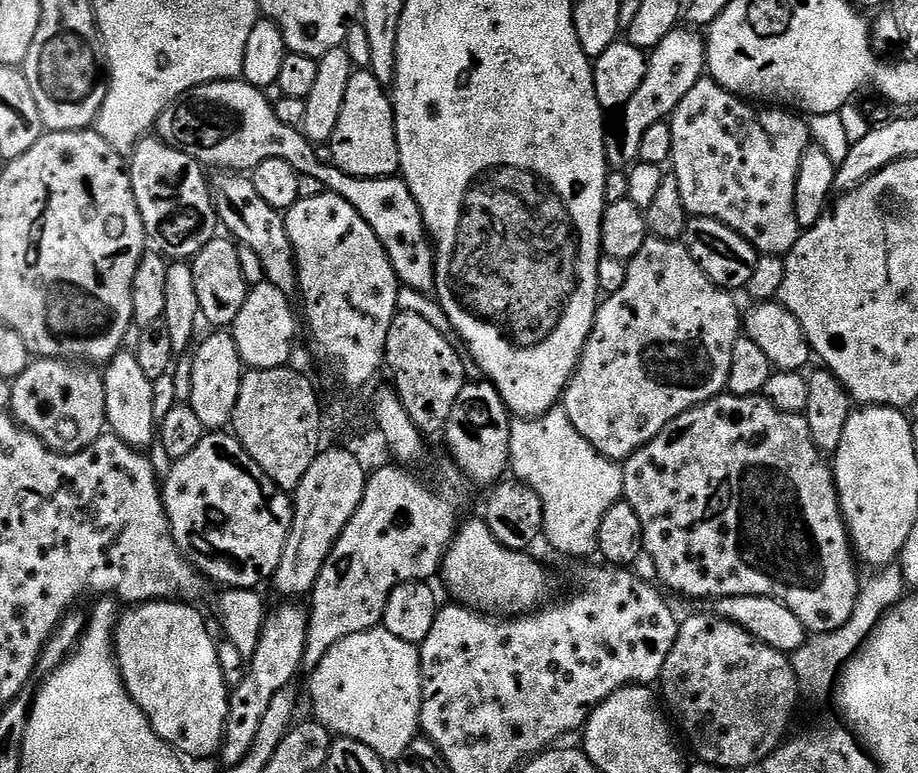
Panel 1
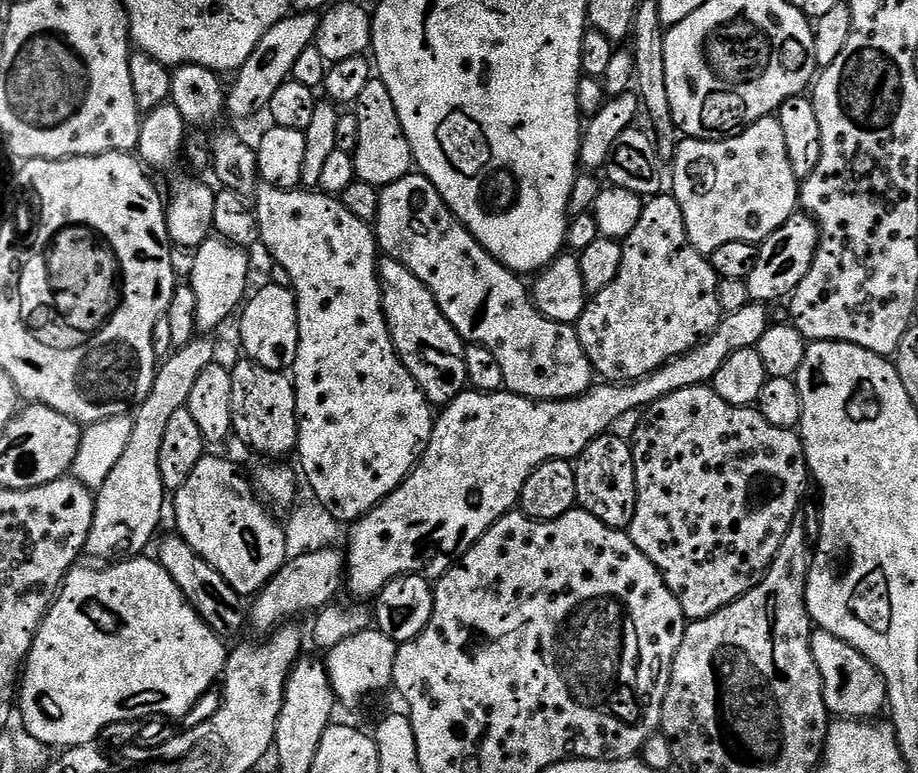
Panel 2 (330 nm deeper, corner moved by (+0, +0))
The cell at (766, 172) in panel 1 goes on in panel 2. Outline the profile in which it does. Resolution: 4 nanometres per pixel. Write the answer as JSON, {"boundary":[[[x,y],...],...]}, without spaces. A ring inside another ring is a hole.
{"boundary":[[[775,115],[764,116],[758,122],[719,140],[681,139],[676,145],[670,167],[670,192],[682,210],[688,240],[705,254],[718,250],[718,246],[726,246],[726,242],[746,242],[759,246],[767,236],[774,234],[774,230],[778,230],[778,226],[797,215],[801,181],[796,179],[794,166],[790,166],[786,134],[782,134],[782,126]]]}

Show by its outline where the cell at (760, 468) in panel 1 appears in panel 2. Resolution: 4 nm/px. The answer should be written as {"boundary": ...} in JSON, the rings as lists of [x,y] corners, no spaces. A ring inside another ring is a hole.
{"boundary":[[[711,386],[678,390],[658,402],[649,404],[640,418],[636,433],[630,436],[636,475],[636,505],[634,518],[626,531],[634,546],[638,546],[638,550],[642,550],[642,554],[646,554],[650,562],[654,562],[666,586],[672,591],[674,598],[678,598],[685,617],[689,621],[705,620],[710,614],[742,598],[767,574],[772,560],[778,554],[778,546],[782,546],[782,538],[786,538],[790,530],[790,522],[794,522],[794,518],[801,511],[800,499],[804,496],[804,487],[810,484],[804,443],[793,429],[770,426],[770,422],[766,422],[766,418],[755,407],[737,408],[735,404],[728,404]]]}

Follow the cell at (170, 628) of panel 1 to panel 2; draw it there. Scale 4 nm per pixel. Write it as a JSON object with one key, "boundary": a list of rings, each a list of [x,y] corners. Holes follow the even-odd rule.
{"boundary":[[[133,558],[119,562],[109,563],[107,566],[92,566],[96,568],[80,568],[74,566],[64,579],[64,587],[61,588],[52,607],[40,623],[36,631],[36,637],[32,648],[28,651],[28,659],[22,669],[22,679],[18,684],[18,716],[24,719],[24,728],[40,744],[49,744],[55,750],[67,750],[69,748],[82,748],[93,743],[92,740],[99,732],[107,730],[111,724],[124,724],[127,720],[144,720],[147,716],[184,716],[208,691],[212,683],[219,681],[224,675],[224,663],[228,661],[229,649],[225,641],[221,640],[206,622],[186,602],[186,594],[178,590],[178,582],[166,574],[166,570],[160,565],[159,559],[144,560],[148,558]]]}

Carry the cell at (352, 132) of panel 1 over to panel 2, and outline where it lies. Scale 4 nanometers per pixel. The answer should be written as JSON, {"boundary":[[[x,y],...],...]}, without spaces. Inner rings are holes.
{"boundary":[[[379,78],[366,82],[362,94],[358,94],[354,105],[356,111],[356,179],[383,186],[390,182],[398,182],[398,178],[409,175],[413,171],[412,147],[402,130],[402,122],[398,118],[398,110],[394,110],[394,98],[390,98],[390,90]]]}

